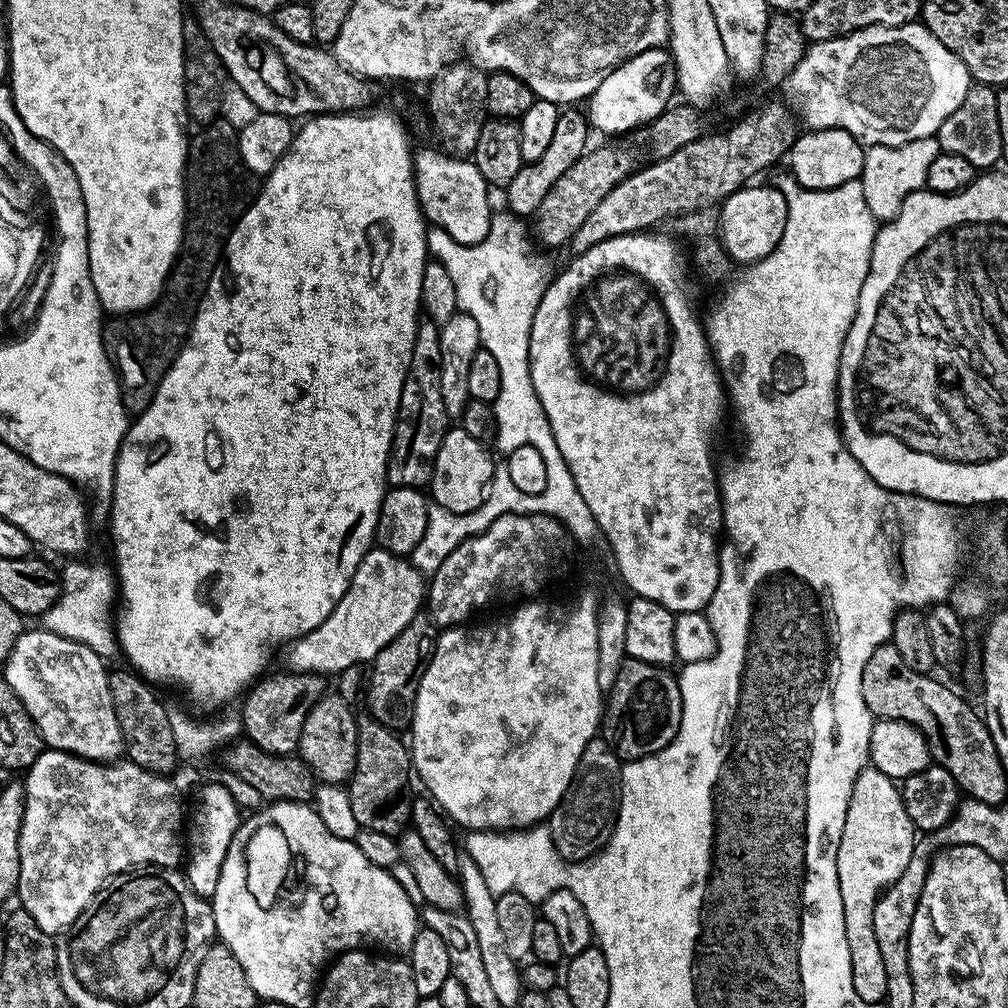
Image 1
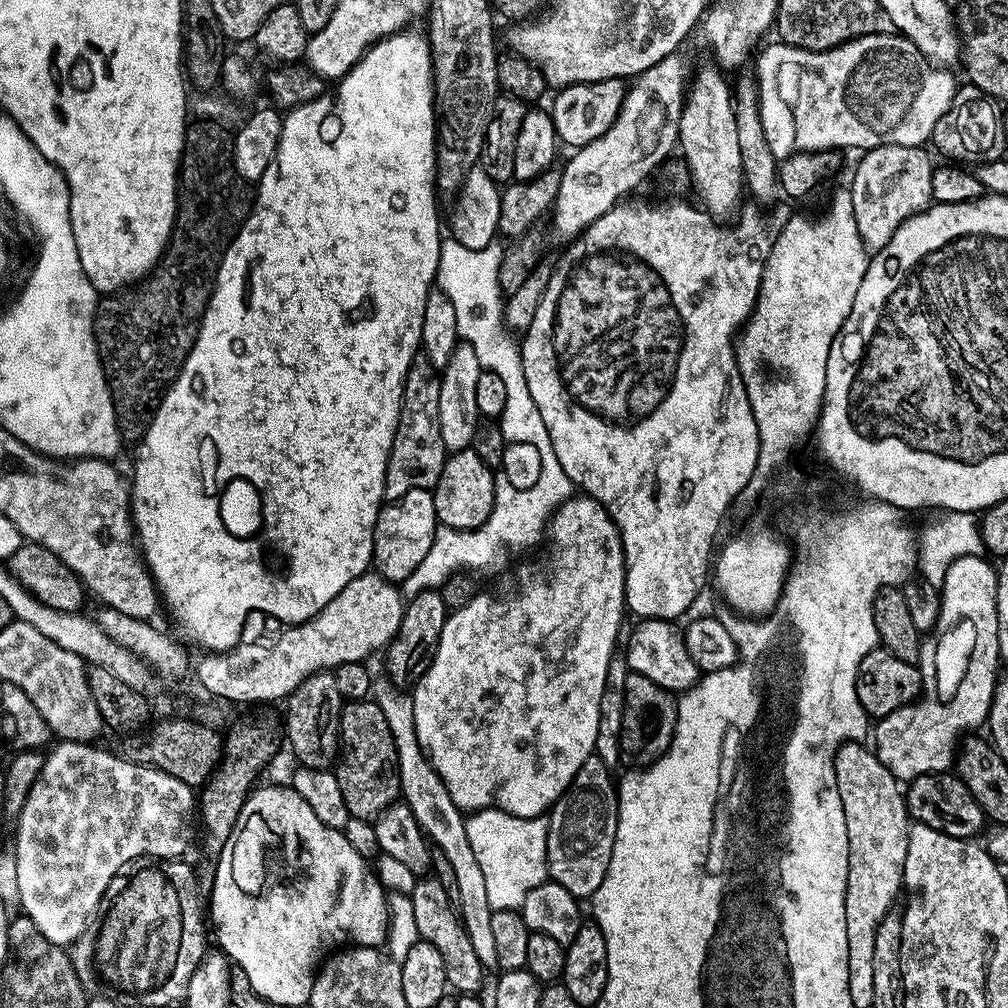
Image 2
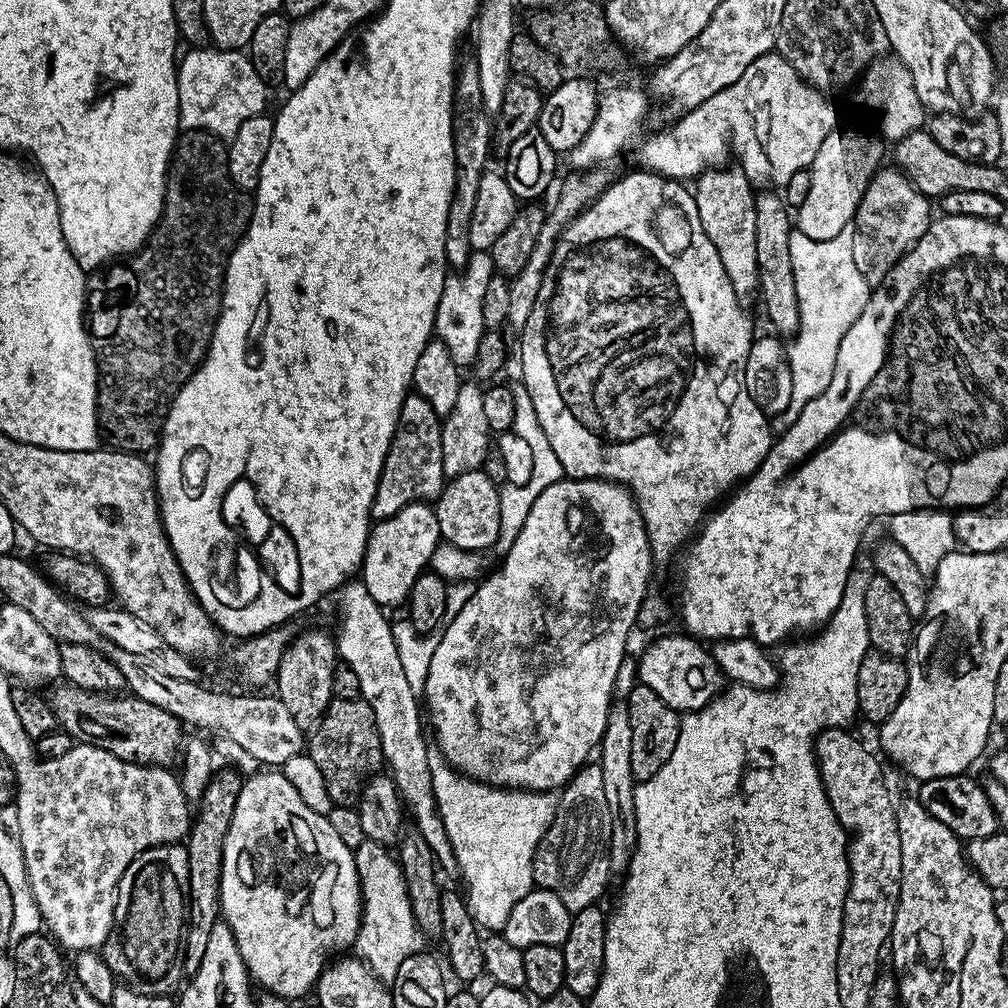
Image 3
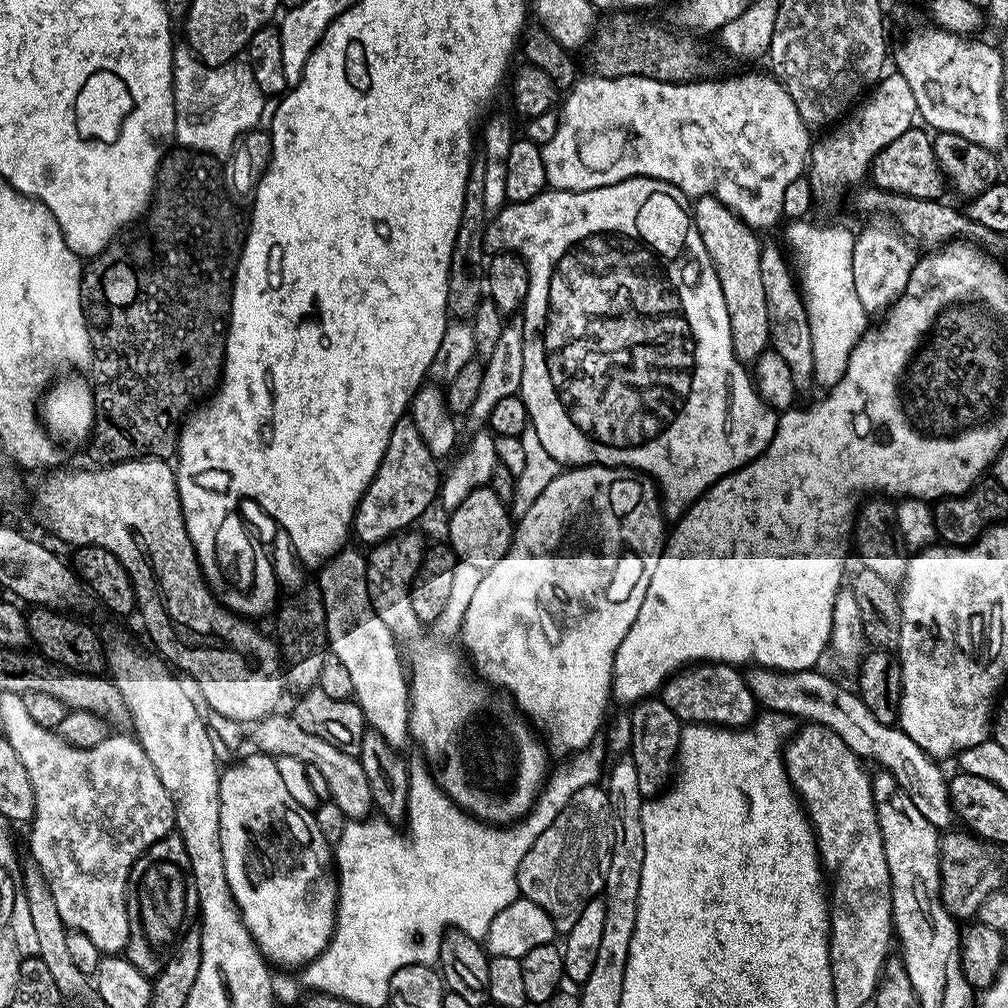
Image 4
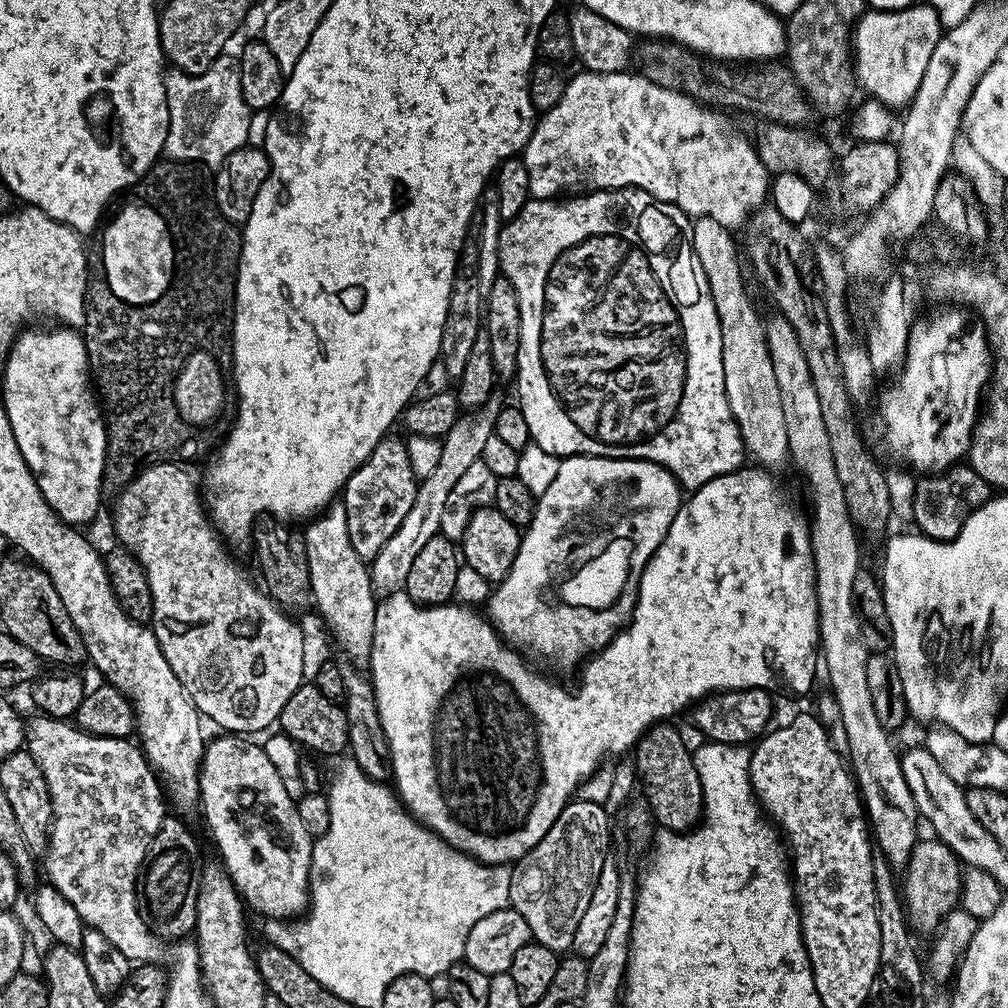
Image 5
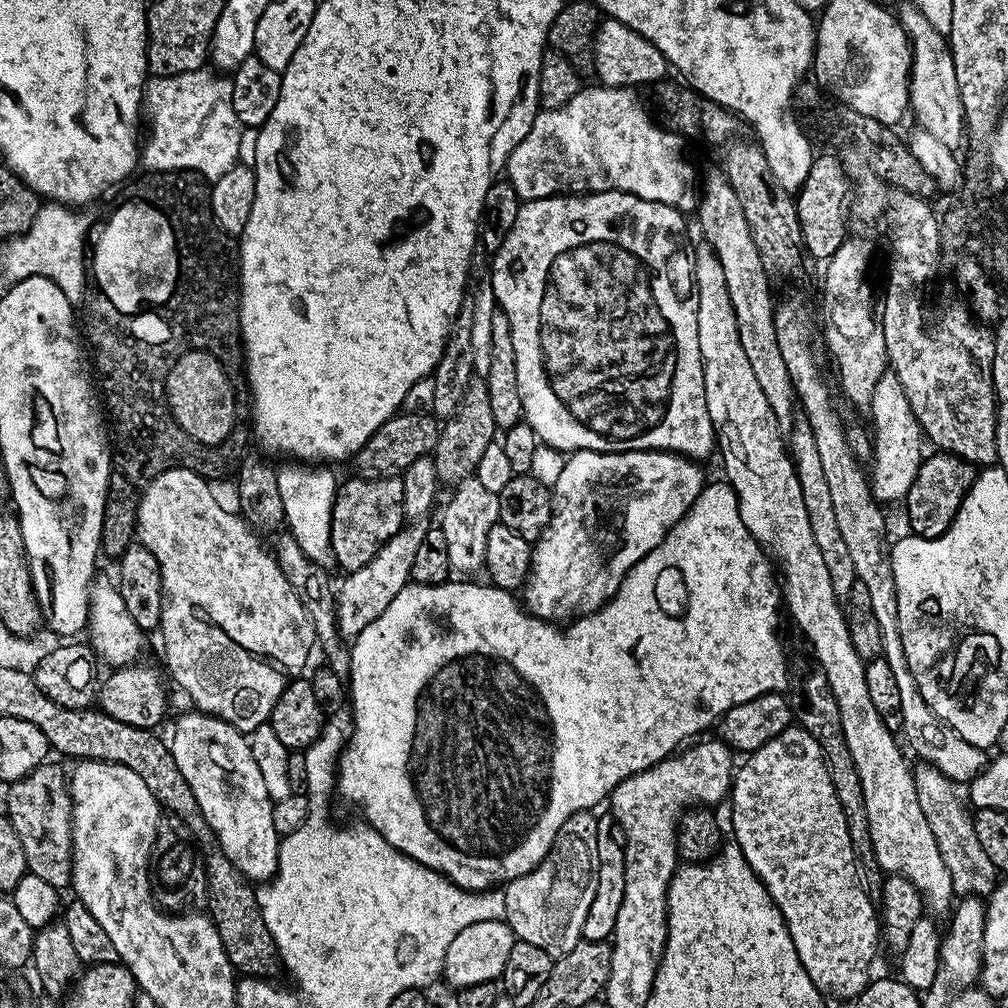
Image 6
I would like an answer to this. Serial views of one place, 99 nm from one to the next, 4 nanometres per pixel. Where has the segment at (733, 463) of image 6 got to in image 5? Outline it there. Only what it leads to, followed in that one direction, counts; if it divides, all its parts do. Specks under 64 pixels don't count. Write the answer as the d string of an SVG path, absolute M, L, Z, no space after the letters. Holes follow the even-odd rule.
M701 216L692 226L692 248L696 252L696 263L710 286L710 294L714 298L714 310L718 312L718 326L722 332L722 370L724 371L724 393L740 428L740 436L744 439L744 451L752 456L757 465L768 470L777 470L789 463L788 439L786 438L786 421L782 415L782 394L778 394L778 378L774 378L774 366L770 362L768 340L764 336L765 321L756 313L756 304L744 285L744 268L740 265L742 252L736 249L736 240L729 229L708 216Z

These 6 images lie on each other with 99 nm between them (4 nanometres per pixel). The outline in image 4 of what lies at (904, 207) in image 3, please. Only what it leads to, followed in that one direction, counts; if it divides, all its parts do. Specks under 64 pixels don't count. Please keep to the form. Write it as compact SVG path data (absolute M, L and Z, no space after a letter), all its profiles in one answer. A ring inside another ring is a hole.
M868 226L856 236L853 251L854 290L869 314L887 311L893 301L901 296L918 259L917 249L897 229L891 228Z

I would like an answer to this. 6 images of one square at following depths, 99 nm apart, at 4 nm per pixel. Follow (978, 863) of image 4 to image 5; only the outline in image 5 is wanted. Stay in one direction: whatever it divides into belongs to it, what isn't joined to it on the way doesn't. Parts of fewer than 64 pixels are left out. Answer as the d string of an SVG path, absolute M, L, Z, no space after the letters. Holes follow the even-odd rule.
M921 839L912 849L912 856L906 865L908 873L902 876L902 899L911 927L916 930L932 927L935 929L961 903L962 861L943 840L931 839Z

